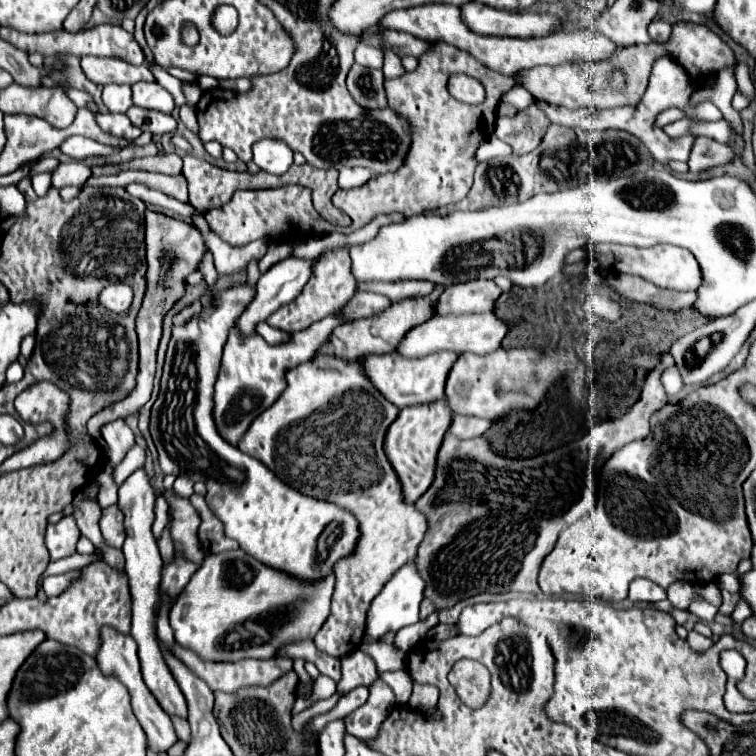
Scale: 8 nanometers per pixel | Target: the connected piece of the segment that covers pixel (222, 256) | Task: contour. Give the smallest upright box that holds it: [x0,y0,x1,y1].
[192,210,268,276]

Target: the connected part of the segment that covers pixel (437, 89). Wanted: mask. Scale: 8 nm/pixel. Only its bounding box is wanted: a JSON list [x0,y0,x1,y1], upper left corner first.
[334,42,516,234]

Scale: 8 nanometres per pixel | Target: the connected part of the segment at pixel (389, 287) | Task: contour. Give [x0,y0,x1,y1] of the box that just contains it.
[358,282,434,302]

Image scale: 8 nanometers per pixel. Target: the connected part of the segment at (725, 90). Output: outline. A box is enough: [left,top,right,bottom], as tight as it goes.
[690,68,742,132]

